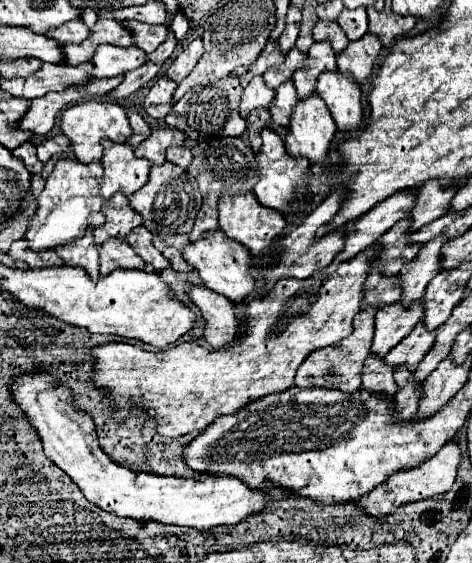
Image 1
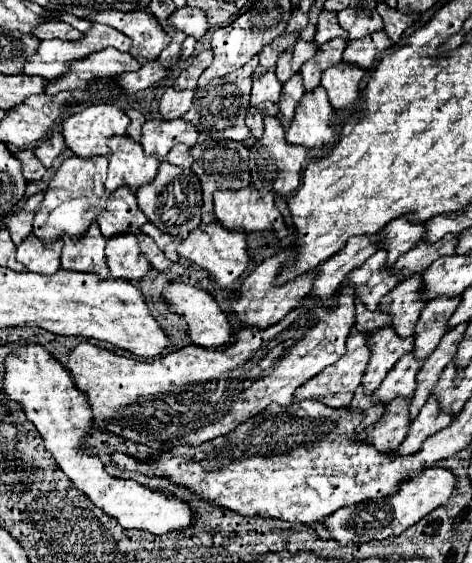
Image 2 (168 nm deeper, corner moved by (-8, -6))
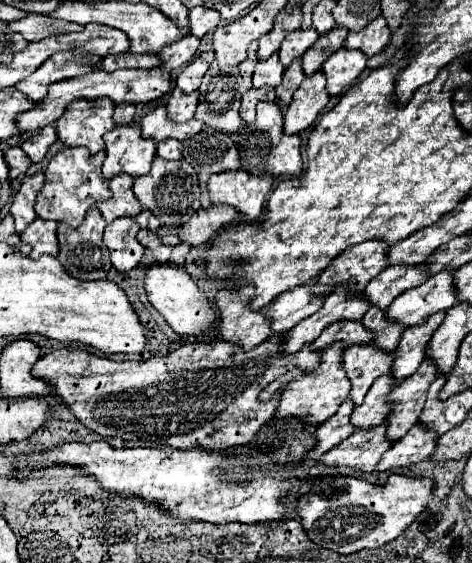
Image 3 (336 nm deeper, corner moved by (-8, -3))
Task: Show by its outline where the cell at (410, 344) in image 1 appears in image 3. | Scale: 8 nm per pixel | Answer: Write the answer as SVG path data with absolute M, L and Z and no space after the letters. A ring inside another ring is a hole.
M385 374L383 378L377 378L371 386L371 390L367 392L367 398L363 400L361 406L355 406L353 414L351 414L351 424L357 430L369 430L379 426L385 416L389 414L391 404L387 402L387 394L397 386L397 382Z

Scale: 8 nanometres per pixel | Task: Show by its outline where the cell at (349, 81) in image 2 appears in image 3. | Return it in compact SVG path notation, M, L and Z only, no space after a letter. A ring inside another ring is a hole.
M339 48L333 52L321 66L323 74L327 76L327 90L331 96L337 96L343 92L345 86L353 84L359 74L367 66L367 56L359 50L347 50Z

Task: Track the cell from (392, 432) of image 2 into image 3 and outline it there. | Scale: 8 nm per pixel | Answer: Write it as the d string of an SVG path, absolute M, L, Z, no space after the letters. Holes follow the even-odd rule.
M383 422L373 430L359 430L351 434L349 438L339 442L339 446L333 446L333 450L323 454L323 458L315 464L349 466L357 472L373 472L383 452L391 448L391 442L385 438L385 428L387 424Z

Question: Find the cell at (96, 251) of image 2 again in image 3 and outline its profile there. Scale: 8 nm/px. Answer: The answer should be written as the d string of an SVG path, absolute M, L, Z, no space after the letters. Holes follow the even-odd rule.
M91 206L91 210L87 210L83 224L77 228L71 228L61 222L57 224L57 238L59 238L59 256L57 258L63 264L63 268L67 270L67 274L71 274L77 280L105 280L107 278L107 274L111 270L111 260L107 254L107 246L103 246L103 228L105 228L105 220L95 206Z

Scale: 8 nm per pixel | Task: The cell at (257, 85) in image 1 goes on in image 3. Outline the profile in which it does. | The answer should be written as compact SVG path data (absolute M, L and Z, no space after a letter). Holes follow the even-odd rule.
M273 54L267 60L257 62L255 72L253 72L253 86L261 88L261 86L279 86L283 78L283 66L279 62L279 56Z

